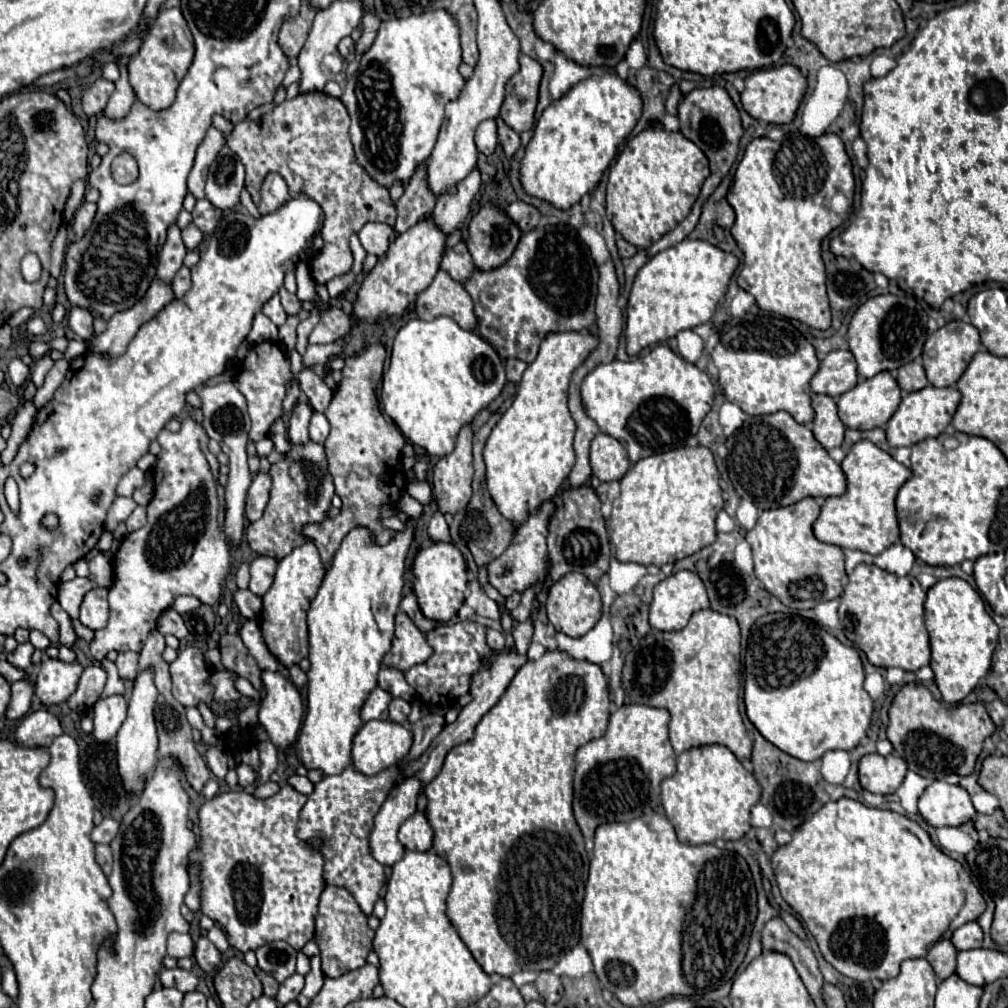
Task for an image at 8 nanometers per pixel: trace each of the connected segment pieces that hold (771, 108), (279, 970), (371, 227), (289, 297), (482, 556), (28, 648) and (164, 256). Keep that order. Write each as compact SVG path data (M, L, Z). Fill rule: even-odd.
M784 64L778 68L756 70L744 82L746 82L746 88L740 94L740 98L742 98L744 110L752 118L764 120L770 124L788 124L794 120L796 110L798 110L798 106L804 98L804 92L806 92L806 78L802 76L802 72L796 66Z
M268 942L256 950L258 968L284 982L296 972L296 950L288 942Z
M368 222L364 224L364 228L358 232L360 244L364 246L364 250L368 254L376 254L378 258L382 254L386 254L388 244L396 238L396 232L392 226L382 224L382 222Z
M284 286L280 288L278 294L280 294L280 298L282 298L282 306L284 306L286 314L296 314L296 312L302 310L302 304L300 304L300 300L296 298L296 294L290 294Z
M492 414L490 420L488 420L488 422L476 432L476 436L474 436L474 470L476 470L474 482L472 482L474 494L472 494L472 500L468 502L468 506L462 508L462 510L458 510L458 512L454 514L452 524L450 524L452 542L458 544L458 546L468 546L478 566L488 564L488 562L492 562L494 558L498 558L498 556L506 550L506 546L512 542L512 538L514 538L514 524L498 512L492 496L490 496L488 490L486 490L486 464L484 464L484 460L482 460L482 450L484 450L486 438L490 436L490 432L492 432L492 428L494 428L494 424L496 424L498 420L500 420L500 414Z
M30 642L26 644L18 644L18 648L10 654L6 654L8 662L20 670L28 670L30 668L30 658L32 658L32 652L34 652L34 646Z
M172 224L168 228L168 238L166 238L164 246L162 246L162 252L158 256L156 278L160 278L160 280L172 280L174 274L180 270L186 252L188 250L186 250L186 246L182 242L180 228L178 228L178 224Z

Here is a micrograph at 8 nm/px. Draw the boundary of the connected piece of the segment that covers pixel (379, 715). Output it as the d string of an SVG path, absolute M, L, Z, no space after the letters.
M374 688L368 696L368 700L362 706L362 720L386 720L388 718L388 704L392 700L392 694L382 690L382 688Z

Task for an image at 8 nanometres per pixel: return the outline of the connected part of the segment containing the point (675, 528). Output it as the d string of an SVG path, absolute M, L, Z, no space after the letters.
M706 446L674 448L662 454L652 454L636 462L620 480L622 492L614 500L614 508L610 516L616 558L620 562L664 566L668 562L676 562L698 552L702 546L712 544L716 540L716 516L724 508L722 488L718 482L720 482L720 474L714 462L714 454Z

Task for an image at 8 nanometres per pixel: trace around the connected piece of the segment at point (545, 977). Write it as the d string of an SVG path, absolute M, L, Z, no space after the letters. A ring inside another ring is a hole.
M550 970L540 972L534 984L536 984L540 996L542 996L546 1002L558 1002L558 1000L562 998L562 994L564 994L564 988L562 988L560 978L558 978L554 972L550 972Z

